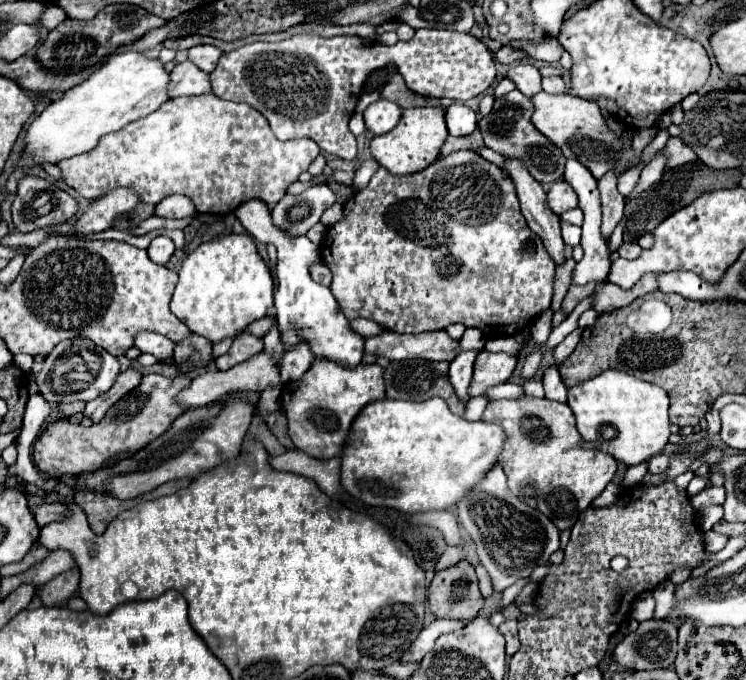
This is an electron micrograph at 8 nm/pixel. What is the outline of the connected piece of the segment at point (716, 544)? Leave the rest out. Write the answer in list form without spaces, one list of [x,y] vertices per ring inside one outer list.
[[[708,533],[708,535],[704,535],[704,539],[706,539],[706,551],[722,551],[724,549],[724,545],[728,543],[728,535],[722,535],[722,533]]]

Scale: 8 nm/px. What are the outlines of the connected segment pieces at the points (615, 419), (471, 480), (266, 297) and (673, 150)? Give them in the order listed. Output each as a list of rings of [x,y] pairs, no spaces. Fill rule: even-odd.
[[[608,369],[598,377],[568,389],[568,407],[576,415],[576,427],[586,441],[610,453],[618,463],[638,465],[660,455],[672,435],[668,419],[668,393],[624,371]]]
[[[380,399],[354,419],[342,453],[342,487],[352,495],[374,507],[392,507],[402,513],[438,511],[458,505],[458,501],[478,485],[486,473],[498,465],[498,457],[506,443],[506,431],[496,423],[468,421],[450,411],[444,399],[428,401],[392,401]]]
[[[231,233],[222,239],[202,243],[184,259],[170,309],[192,333],[218,343],[224,337],[238,335],[246,325],[268,313],[274,305],[272,287],[268,265],[258,255],[254,239],[246,233]]]
[[[670,137],[666,147],[662,149],[662,153],[668,159],[668,167],[676,167],[676,165],[686,165],[690,161],[698,161],[698,155],[694,153],[694,149],[688,147],[680,137]]]

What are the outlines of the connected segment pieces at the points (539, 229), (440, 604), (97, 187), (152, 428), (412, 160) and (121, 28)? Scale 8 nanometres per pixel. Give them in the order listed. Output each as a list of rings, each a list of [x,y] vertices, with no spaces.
[[[506,159],[504,171],[508,171],[510,177],[514,179],[520,209],[530,229],[542,239],[552,261],[556,265],[562,265],[566,259],[564,259],[564,241],[560,235],[560,217],[546,207],[546,193],[542,185],[516,159]]]
[[[466,561],[438,571],[428,587],[428,605],[436,617],[474,619],[484,607],[474,567]]]
[[[208,93],[198,97],[168,99],[158,111],[128,123],[120,131],[100,137],[92,151],[72,159],[62,159],[58,167],[62,171],[62,181],[86,199],[96,199],[114,187],[132,187],[138,195],[142,195],[144,203],[158,205],[162,199],[180,193],[194,201],[198,213],[226,215],[250,199],[260,199],[268,205],[278,203],[286,195],[288,187],[298,181],[298,175],[308,171],[318,153],[320,147],[310,139],[276,139],[266,117],[254,107],[246,103],[222,101],[214,93]]]
[[[144,375],[142,383],[124,395],[118,403],[114,403],[114,407],[110,407],[100,423],[82,427],[80,423],[72,425],[66,419],[60,419],[48,425],[48,429],[34,443],[34,463],[38,471],[50,473],[52,477],[78,475],[78,471],[96,471],[110,457],[140,451],[158,435],[162,435],[172,425],[172,421],[186,411],[186,407],[176,399],[178,393],[190,383],[192,379],[188,375],[174,379],[164,375]]]
[[[420,107],[420,109],[406,109],[402,113],[400,123],[388,131],[386,135],[378,135],[370,143],[370,151],[374,159],[384,165],[394,175],[408,175],[426,169],[434,163],[440,155],[440,147],[448,137],[444,109],[442,107]]]
[[[108,5],[90,21],[64,19],[56,29],[48,33],[44,43],[36,51],[36,61],[54,75],[72,75],[102,63],[104,57],[112,55],[116,49],[126,47],[142,39],[150,29],[162,27],[166,21],[146,13],[138,5]]]

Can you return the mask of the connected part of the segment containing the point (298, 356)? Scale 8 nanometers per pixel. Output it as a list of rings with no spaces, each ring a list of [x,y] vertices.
[[[298,347],[298,351],[286,351],[282,357],[282,375],[283,383],[298,381],[302,379],[302,375],[312,367],[314,363],[314,353],[310,351],[310,347]]]

